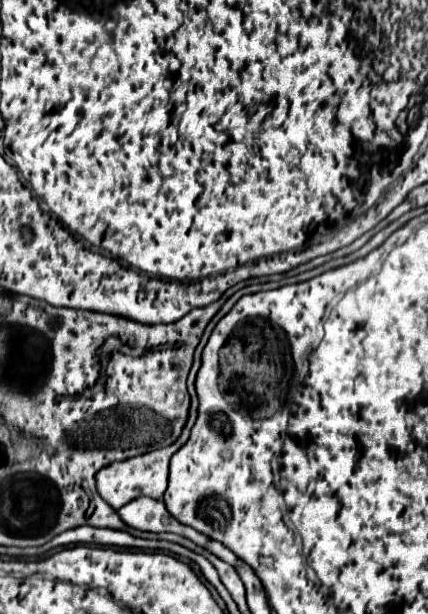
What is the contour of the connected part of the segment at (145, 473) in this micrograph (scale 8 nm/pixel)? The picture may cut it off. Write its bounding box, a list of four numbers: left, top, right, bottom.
[97,442,181,510]

